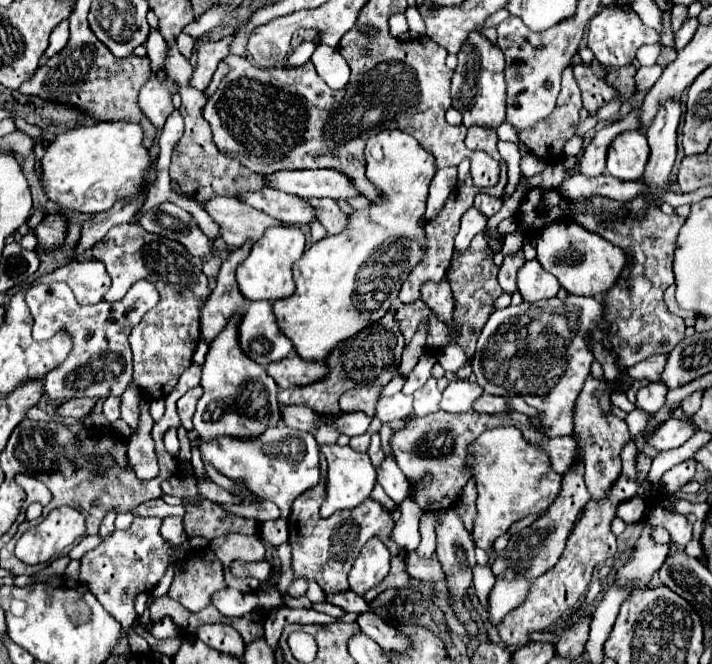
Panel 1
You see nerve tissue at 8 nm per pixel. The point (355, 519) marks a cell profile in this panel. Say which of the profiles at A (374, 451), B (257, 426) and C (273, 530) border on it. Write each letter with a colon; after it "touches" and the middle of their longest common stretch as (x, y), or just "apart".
A: apart
B: apart
C: touches (288, 530)

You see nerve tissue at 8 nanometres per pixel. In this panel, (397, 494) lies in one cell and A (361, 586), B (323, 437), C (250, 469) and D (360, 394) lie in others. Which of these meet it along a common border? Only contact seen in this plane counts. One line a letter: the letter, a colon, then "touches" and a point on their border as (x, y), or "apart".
A: apart
B: apart
C: apart
D: apart

